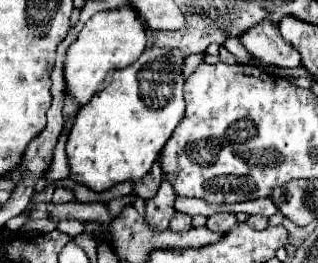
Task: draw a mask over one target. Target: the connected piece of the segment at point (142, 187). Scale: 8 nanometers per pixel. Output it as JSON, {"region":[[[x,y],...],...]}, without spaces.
{"region":[[[155,163],[153,169],[151,169],[151,173],[147,173],[147,177],[143,177],[143,181],[135,183],[135,193],[137,193],[141,199],[147,201],[147,199],[155,197],[155,193],[157,193],[157,189],[159,189],[161,181],[163,181],[163,173],[161,173],[159,163]]]}

